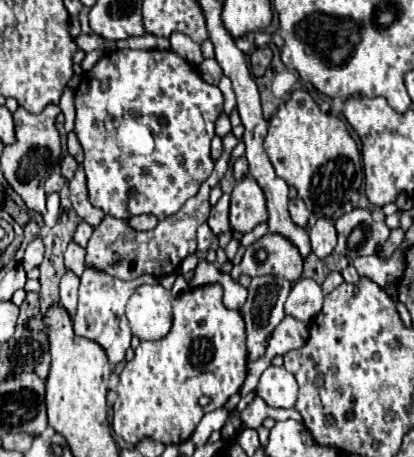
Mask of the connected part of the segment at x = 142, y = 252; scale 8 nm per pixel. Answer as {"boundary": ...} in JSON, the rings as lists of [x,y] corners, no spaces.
{"boundary":[[[232,132],[224,136],[224,152],[216,160],[212,174],[200,186],[198,194],[192,196],[180,208],[178,214],[172,214],[172,216],[160,220],[154,230],[136,232],[124,220],[118,220],[114,216],[106,216],[100,222],[100,226],[94,228],[94,234],[92,234],[90,242],[88,242],[86,264],[94,266],[94,268],[98,268],[98,270],[102,270],[102,272],[106,272],[110,276],[116,276],[120,280],[134,280],[134,278],[138,278],[142,274],[150,274],[150,276],[156,276],[156,278],[162,278],[166,274],[174,274],[178,270],[178,258],[182,262],[186,256],[196,252],[196,228],[208,220],[208,214],[210,214],[210,202],[208,202],[210,190],[226,174],[228,162],[230,162],[230,152],[234,150],[236,144],[238,144],[238,138]]]}

